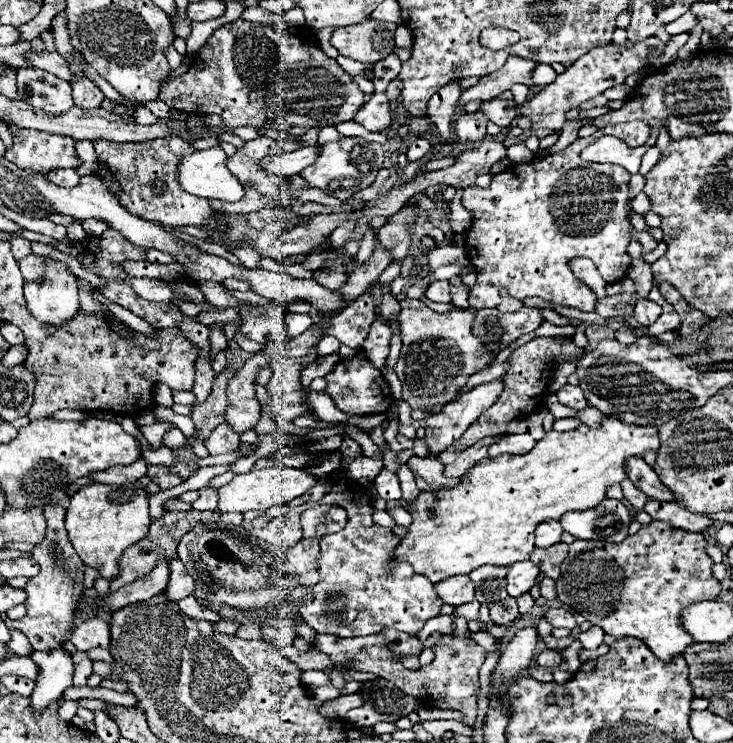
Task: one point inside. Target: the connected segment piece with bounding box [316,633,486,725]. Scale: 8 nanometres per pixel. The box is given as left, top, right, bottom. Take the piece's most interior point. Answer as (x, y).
(451, 681)

